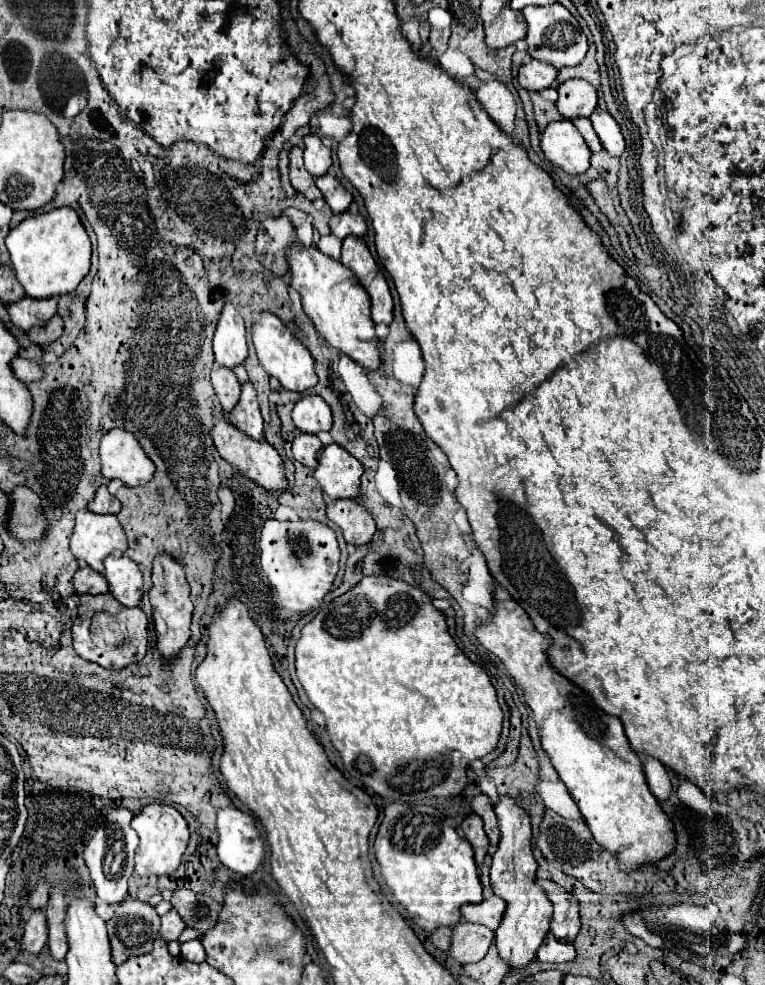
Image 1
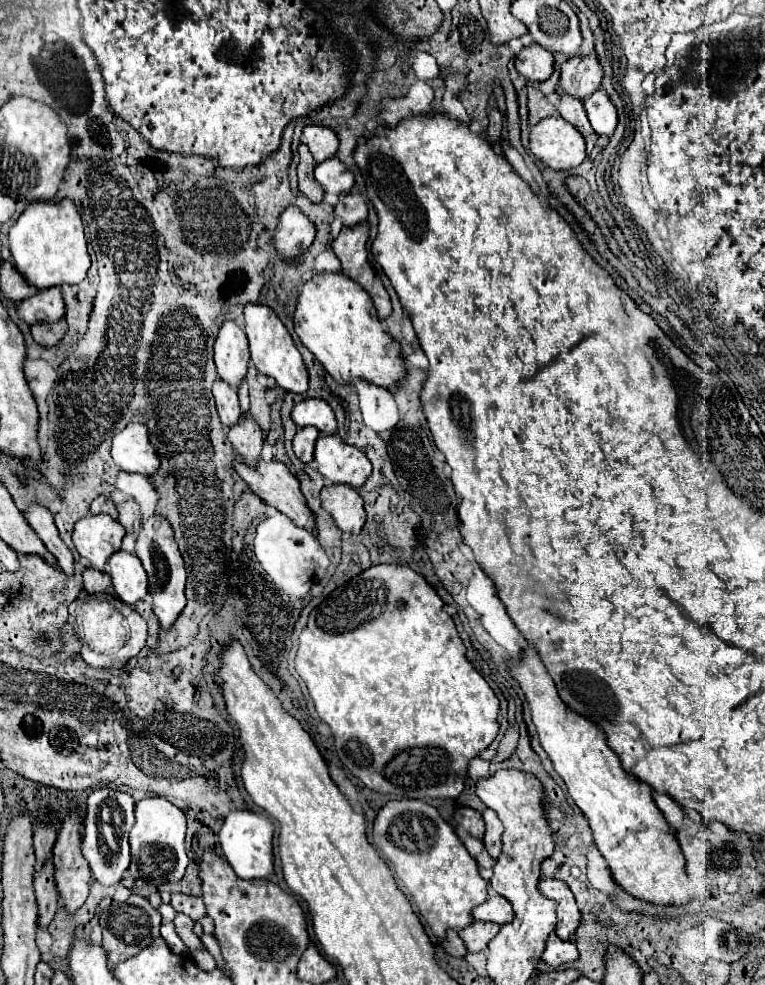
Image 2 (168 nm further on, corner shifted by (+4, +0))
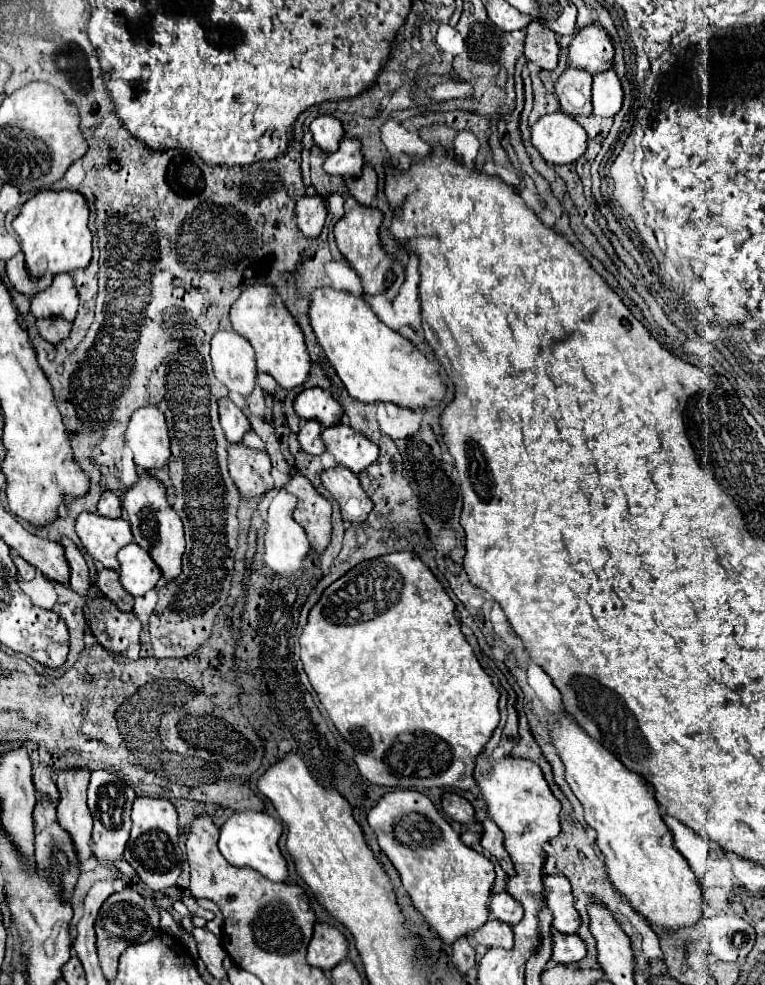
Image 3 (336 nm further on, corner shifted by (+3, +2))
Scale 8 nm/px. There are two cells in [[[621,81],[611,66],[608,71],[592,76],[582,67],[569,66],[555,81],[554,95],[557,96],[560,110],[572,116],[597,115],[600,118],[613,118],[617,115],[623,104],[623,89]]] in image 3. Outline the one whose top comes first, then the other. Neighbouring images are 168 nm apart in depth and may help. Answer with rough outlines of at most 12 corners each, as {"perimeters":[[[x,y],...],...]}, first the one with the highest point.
{"perimeters":[[[569,66],[555,81],[560,110],[592,115],[593,76]],[[611,66],[593,76],[592,114],[613,118],[623,104]]]}

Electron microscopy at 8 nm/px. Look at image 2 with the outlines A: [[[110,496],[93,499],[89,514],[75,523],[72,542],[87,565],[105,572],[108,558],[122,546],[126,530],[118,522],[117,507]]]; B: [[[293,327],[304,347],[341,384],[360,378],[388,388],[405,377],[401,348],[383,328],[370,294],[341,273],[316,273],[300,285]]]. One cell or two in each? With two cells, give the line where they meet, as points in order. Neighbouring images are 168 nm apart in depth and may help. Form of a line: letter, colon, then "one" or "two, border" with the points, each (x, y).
A: two, border (89, 514), (105, 513), (116, 519)
B: one

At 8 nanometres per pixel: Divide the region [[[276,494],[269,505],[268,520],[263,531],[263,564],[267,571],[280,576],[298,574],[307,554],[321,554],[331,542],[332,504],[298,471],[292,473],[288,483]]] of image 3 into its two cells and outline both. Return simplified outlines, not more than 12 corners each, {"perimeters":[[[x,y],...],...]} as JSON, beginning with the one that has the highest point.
{"perimeters":[[[301,472],[284,488],[298,499],[294,519],[311,552],[331,542],[332,504]],[[279,489],[263,531],[263,564],[302,570],[311,545],[294,519],[298,499]]]}

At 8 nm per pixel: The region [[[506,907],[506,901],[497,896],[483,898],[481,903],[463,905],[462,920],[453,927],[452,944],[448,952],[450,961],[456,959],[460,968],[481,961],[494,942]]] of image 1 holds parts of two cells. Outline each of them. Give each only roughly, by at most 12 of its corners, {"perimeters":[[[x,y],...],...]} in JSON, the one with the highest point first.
{"perimeters":[[[502,897],[465,904],[462,920],[496,932],[505,917]],[[460,920],[449,959],[460,968],[486,956],[495,932]]]}

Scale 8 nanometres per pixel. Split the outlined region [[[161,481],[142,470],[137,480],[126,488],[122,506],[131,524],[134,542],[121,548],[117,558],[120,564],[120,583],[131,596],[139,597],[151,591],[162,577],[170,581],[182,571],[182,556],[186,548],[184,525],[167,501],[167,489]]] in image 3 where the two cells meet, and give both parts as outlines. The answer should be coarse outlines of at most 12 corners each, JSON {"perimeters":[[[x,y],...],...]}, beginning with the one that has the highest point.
{"perimeters":[[[142,470],[122,506],[134,543],[162,577],[182,571],[183,522]],[[137,543],[121,548],[120,583],[134,598],[151,591],[162,571]]]}

